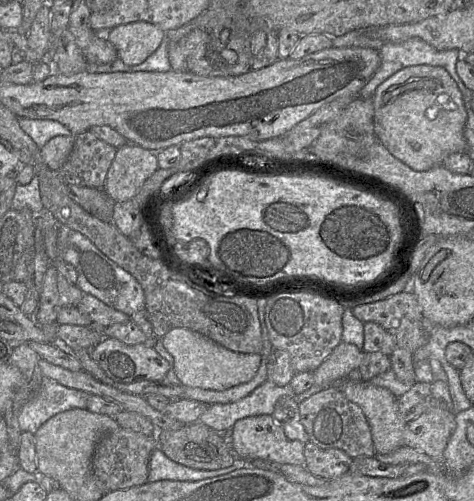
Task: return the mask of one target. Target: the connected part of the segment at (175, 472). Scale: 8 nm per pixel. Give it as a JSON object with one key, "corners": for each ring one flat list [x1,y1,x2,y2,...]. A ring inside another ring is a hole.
{"corners":[[155,448,149,459,147,482,150,483,160,480,199,481,223,475,238,468,244,468,248,464,249,460,240,459,235,460,234,464,230,467,217,470,198,470,174,462,159,448]]}

